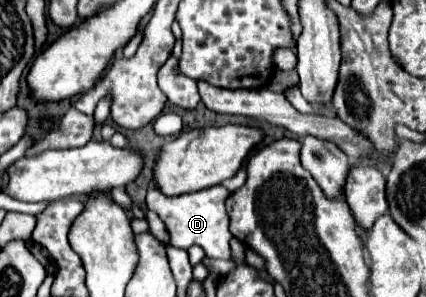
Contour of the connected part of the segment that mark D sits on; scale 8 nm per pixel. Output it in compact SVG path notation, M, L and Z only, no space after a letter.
M216 185L216 189L204 189L200 193L184 193L180 197L164 197L160 189L152 187L148 189L146 205L164 221L170 233L170 243L174 247L188 249L190 245L200 245L206 255L230 261L232 234L229 231L230 218L225 206L226 197L228 191L222 185Z

